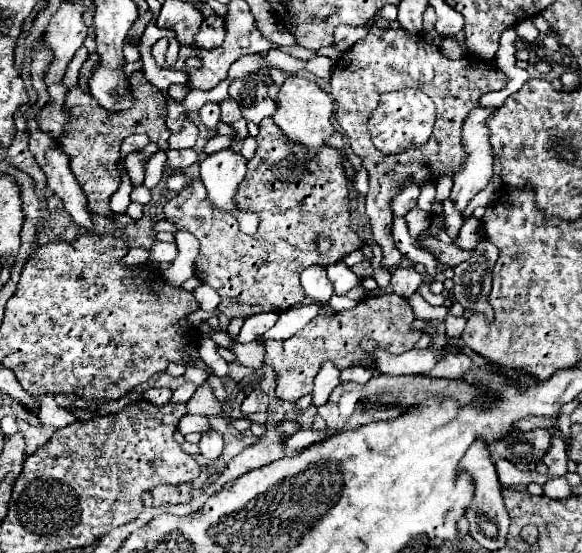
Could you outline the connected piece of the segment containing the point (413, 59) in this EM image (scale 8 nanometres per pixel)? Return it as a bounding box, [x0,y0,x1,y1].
[332,27,506,265]

